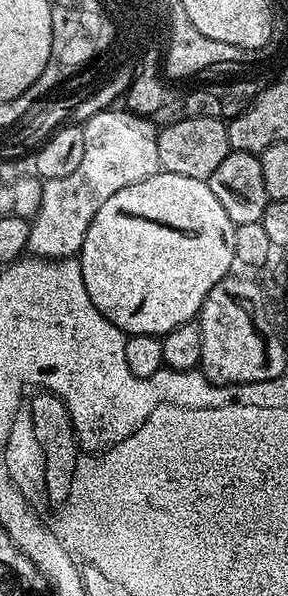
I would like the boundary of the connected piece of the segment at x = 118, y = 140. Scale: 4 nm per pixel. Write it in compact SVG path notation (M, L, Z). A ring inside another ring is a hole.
M110 108L97 112L87 122L82 123L85 132L85 160L71 175L61 180L43 182L41 204L35 217L30 219L28 251L36 258L54 260L73 258L83 247L85 232L93 216L97 216L101 204L109 196L137 184L149 176L160 173L157 156L157 136L159 130L149 117L132 114L126 108Z

